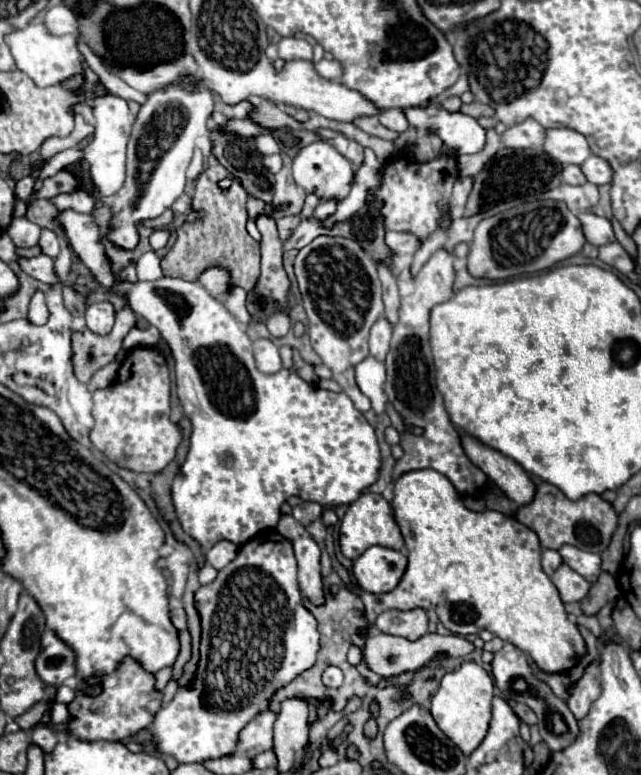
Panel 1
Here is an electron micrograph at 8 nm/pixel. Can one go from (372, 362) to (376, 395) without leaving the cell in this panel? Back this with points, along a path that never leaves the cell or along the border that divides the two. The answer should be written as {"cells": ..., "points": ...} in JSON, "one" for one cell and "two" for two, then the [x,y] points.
{"cells":"one","points":[[372,379]]}

